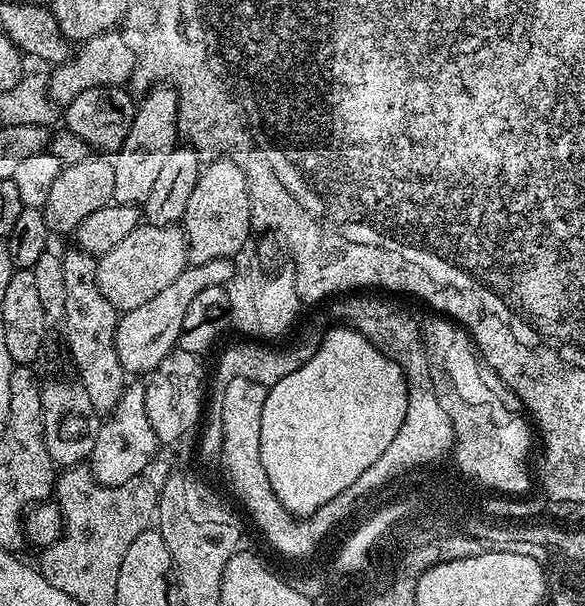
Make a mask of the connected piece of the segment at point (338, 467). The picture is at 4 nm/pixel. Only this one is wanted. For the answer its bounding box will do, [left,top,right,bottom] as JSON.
[260,325,409,517]

